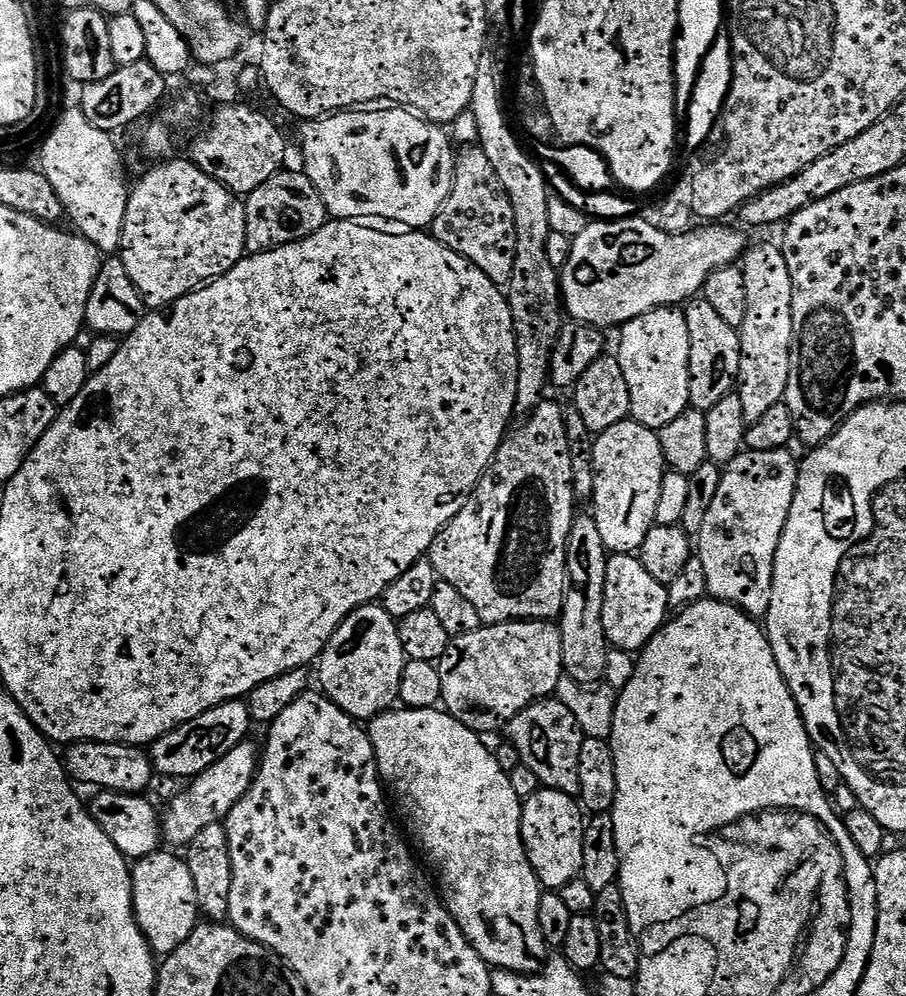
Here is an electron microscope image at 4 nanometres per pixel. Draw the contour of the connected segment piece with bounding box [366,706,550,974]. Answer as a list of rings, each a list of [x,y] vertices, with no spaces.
[[[436,706],[424,709],[393,707],[374,717],[366,731],[374,746],[376,769],[394,801],[395,811],[398,816],[400,811],[399,819],[414,844],[416,839],[415,847],[420,847],[436,867],[435,879],[444,907],[456,919],[456,925],[472,948],[493,969],[505,968],[525,974],[541,971],[550,949],[542,938],[542,926],[538,926],[542,885],[530,866],[520,833],[522,796],[516,793],[511,778],[504,773],[495,754],[480,741],[483,740],[481,733],[473,732]]]

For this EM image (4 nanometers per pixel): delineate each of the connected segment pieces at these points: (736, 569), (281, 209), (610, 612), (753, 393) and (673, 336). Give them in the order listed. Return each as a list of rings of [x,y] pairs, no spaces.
[[[788,448],[765,452],[744,450],[729,461],[718,486],[718,494],[710,506],[710,511],[706,513],[706,522],[702,522],[698,537],[698,564],[700,560],[704,580],[708,583],[707,595],[711,599],[722,601],[723,604],[733,604],[753,618],[767,617],[778,542],[786,530],[786,518],[794,502],[798,460],[790,453]]]
[[[281,170],[244,200],[246,214],[246,249],[249,253],[269,252],[314,234],[330,217],[318,190],[303,171]]]
[[[609,555],[606,566],[606,590],[602,602],[602,630],[613,649],[631,654],[639,653],[652,641],[658,629],[669,619],[668,592],[665,585],[653,578],[642,566],[639,555]]]
[[[760,244],[757,248],[749,247],[742,257],[742,269],[745,278],[746,290],[746,314],[745,320],[738,329],[740,334],[740,373],[736,379],[734,392],[740,396],[742,400],[742,409],[745,414],[745,422],[747,425],[758,422],[758,418],[762,418],[762,414],[767,414],[773,406],[778,406],[784,399],[786,394],[786,386],[790,382],[790,370],[794,366],[794,310],[792,309],[792,279],[790,278],[790,266],[786,266],[786,258],[784,257],[783,247],[772,244]]]
[[[672,306],[655,308],[631,320],[625,332],[618,359],[630,386],[631,419],[653,430],[670,426],[690,407],[690,330],[683,311]]]

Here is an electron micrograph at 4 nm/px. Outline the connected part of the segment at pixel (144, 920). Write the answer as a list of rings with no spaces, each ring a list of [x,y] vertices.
[[[165,850],[135,861],[132,874],[132,911],[148,939],[153,953],[167,954],[178,950],[195,930],[201,915],[198,894],[194,894],[194,878],[190,878],[187,859],[171,856]]]

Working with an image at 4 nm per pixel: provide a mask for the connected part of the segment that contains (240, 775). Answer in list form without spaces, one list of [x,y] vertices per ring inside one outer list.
[[[245,742],[234,746],[230,754],[218,758],[214,766],[207,768],[191,781],[189,788],[184,788],[168,804],[168,809],[162,812],[162,836],[172,844],[186,846],[197,837],[200,830],[206,826],[227,821],[230,810],[250,790],[252,780],[256,776],[258,763],[258,748],[252,742]]]

